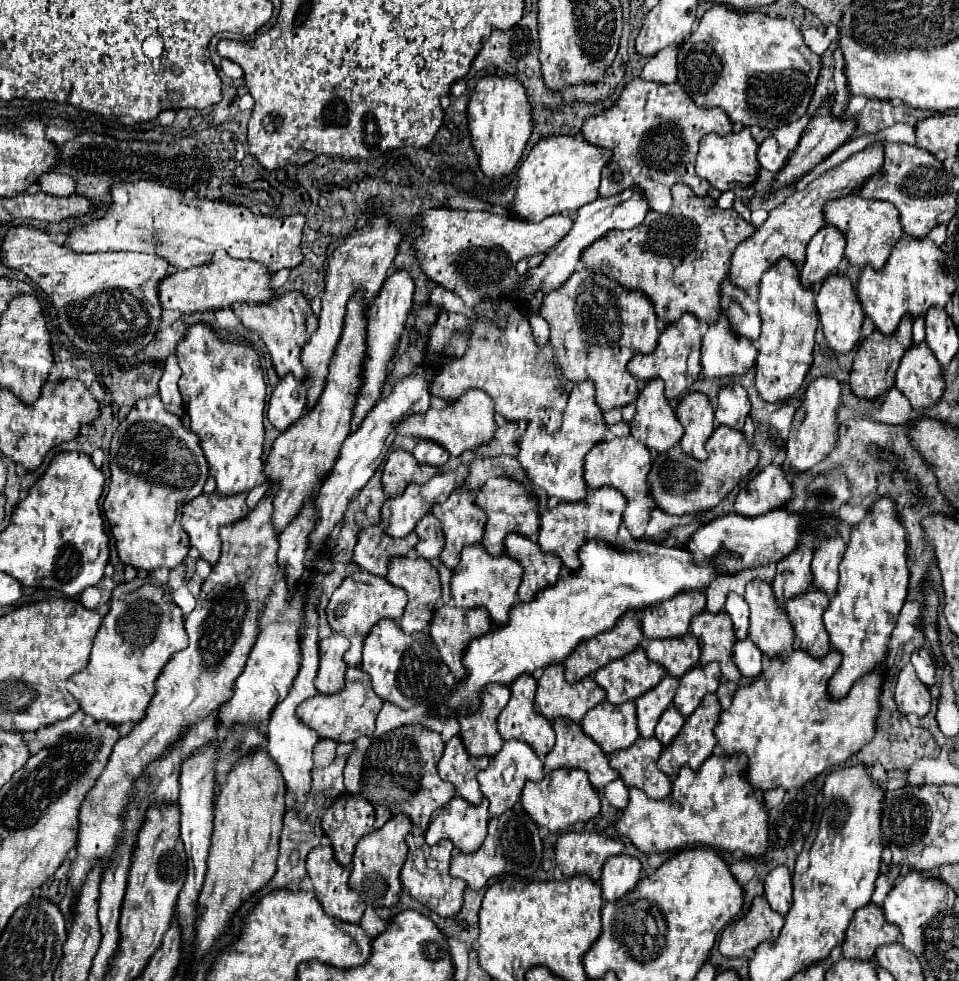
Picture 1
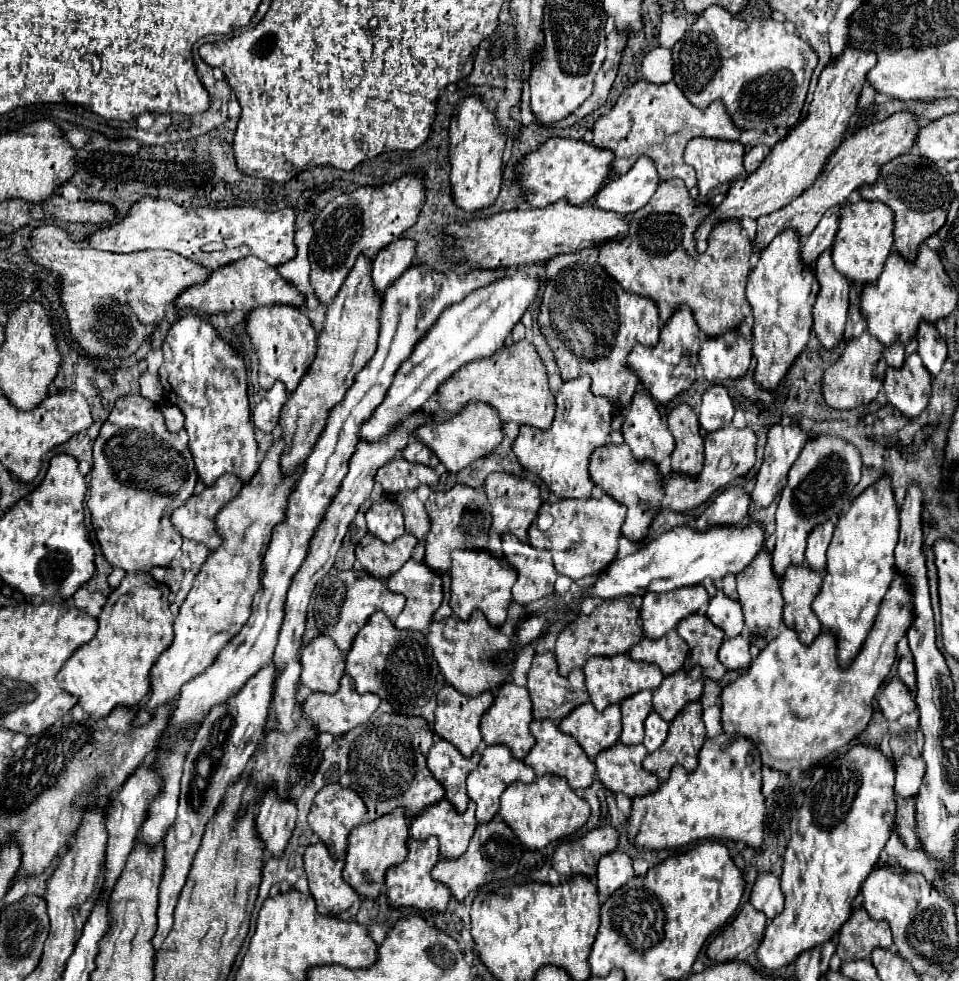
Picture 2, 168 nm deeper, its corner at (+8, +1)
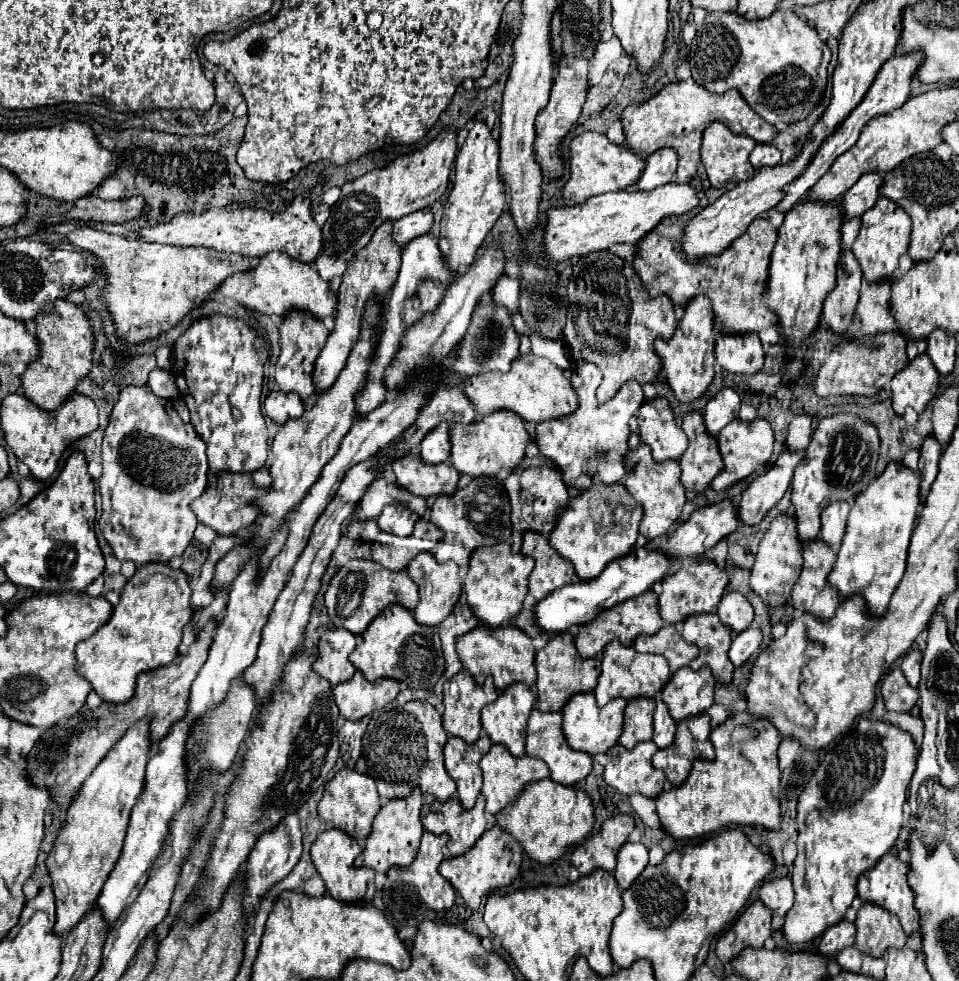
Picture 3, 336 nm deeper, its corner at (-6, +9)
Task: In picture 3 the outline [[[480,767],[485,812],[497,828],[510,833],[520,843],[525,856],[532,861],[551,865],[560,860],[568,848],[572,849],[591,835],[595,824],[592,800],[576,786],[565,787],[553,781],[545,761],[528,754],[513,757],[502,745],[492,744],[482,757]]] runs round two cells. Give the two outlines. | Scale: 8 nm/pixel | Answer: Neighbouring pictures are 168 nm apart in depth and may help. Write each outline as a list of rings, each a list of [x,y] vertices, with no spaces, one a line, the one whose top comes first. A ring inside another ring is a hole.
[[[492,744],[488,753],[482,757],[480,767],[483,772],[481,795],[485,797],[485,812],[490,818],[519,798],[529,784],[550,778],[549,768],[545,765],[545,761],[538,757],[530,757],[528,754],[513,757],[505,747],[498,744]]]
[[[548,778],[529,784],[519,798],[496,813],[493,823],[520,843],[525,856],[547,866],[560,860],[568,848],[572,849],[591,835],[595,824],[594,804],[576,786],[565,787]]]

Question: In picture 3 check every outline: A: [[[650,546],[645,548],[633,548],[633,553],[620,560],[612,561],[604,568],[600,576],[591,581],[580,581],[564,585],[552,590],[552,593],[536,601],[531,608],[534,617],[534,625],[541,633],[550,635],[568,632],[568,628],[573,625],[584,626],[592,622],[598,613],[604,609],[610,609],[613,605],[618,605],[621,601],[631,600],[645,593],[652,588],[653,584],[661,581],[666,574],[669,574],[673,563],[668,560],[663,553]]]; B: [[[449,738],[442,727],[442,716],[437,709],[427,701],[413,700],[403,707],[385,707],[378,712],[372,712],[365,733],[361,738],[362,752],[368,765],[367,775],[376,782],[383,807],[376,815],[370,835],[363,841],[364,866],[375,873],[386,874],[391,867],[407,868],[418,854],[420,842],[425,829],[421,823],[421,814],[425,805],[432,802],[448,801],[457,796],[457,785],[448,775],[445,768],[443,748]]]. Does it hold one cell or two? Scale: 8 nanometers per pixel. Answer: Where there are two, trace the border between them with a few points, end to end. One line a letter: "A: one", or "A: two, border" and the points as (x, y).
A: one
B: two, border (384, 803), (390, 798), (405, 796), (416, 786), (421, 792), (424, 805)

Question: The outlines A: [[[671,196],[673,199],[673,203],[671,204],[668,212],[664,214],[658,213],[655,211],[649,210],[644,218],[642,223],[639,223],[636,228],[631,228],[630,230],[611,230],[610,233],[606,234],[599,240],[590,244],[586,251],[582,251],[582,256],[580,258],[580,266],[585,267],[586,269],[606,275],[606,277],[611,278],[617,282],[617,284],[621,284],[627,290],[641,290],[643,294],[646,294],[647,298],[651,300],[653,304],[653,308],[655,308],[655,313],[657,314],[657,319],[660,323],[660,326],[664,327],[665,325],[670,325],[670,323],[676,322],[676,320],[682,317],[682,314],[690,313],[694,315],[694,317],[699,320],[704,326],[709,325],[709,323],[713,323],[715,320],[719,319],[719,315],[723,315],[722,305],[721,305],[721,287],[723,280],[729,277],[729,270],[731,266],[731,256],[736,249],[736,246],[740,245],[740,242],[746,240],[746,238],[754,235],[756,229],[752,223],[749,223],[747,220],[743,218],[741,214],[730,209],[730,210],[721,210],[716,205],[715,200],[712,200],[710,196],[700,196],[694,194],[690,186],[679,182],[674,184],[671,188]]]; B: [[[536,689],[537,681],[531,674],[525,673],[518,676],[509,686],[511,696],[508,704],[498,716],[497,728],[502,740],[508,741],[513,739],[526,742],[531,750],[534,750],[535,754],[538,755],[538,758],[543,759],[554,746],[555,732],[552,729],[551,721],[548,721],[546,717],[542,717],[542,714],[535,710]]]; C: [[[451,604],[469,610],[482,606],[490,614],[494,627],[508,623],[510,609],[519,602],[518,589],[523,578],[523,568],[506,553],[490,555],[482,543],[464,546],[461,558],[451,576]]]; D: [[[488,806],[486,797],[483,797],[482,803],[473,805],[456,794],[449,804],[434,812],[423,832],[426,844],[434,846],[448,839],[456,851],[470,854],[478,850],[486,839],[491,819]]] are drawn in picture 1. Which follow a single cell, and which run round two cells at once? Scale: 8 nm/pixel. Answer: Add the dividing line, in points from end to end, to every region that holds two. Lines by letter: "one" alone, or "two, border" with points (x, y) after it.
A: one
B: one
C: one
D: one

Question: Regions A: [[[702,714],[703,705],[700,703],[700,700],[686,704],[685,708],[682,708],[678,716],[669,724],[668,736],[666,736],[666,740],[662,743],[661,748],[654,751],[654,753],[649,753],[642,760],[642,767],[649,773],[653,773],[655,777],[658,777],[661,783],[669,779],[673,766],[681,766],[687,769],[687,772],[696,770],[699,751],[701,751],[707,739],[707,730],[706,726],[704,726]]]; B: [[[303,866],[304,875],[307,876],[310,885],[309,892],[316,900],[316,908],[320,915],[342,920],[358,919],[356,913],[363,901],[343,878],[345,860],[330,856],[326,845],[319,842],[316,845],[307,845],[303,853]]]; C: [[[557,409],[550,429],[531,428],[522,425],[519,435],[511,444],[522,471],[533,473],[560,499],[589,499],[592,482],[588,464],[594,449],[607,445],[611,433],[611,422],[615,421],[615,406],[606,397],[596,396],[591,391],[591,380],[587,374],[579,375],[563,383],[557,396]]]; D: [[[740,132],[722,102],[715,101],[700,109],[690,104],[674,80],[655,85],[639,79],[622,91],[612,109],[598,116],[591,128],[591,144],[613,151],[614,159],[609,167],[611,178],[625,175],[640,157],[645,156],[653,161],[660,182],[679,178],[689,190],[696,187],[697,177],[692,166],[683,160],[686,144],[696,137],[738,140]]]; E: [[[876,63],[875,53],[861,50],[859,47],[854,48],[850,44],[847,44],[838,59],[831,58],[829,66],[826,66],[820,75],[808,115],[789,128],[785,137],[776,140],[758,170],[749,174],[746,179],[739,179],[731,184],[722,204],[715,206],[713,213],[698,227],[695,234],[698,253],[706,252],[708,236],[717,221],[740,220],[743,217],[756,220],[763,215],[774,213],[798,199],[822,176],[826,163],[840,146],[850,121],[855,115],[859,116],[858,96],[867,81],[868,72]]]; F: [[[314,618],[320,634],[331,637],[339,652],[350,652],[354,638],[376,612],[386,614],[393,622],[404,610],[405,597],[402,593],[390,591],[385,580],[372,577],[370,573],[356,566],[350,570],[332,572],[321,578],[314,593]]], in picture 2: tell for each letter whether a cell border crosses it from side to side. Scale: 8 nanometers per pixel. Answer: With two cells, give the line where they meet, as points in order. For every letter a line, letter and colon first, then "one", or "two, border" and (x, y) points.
A: one
B: one
C: one
D: one
E: one
F: one

